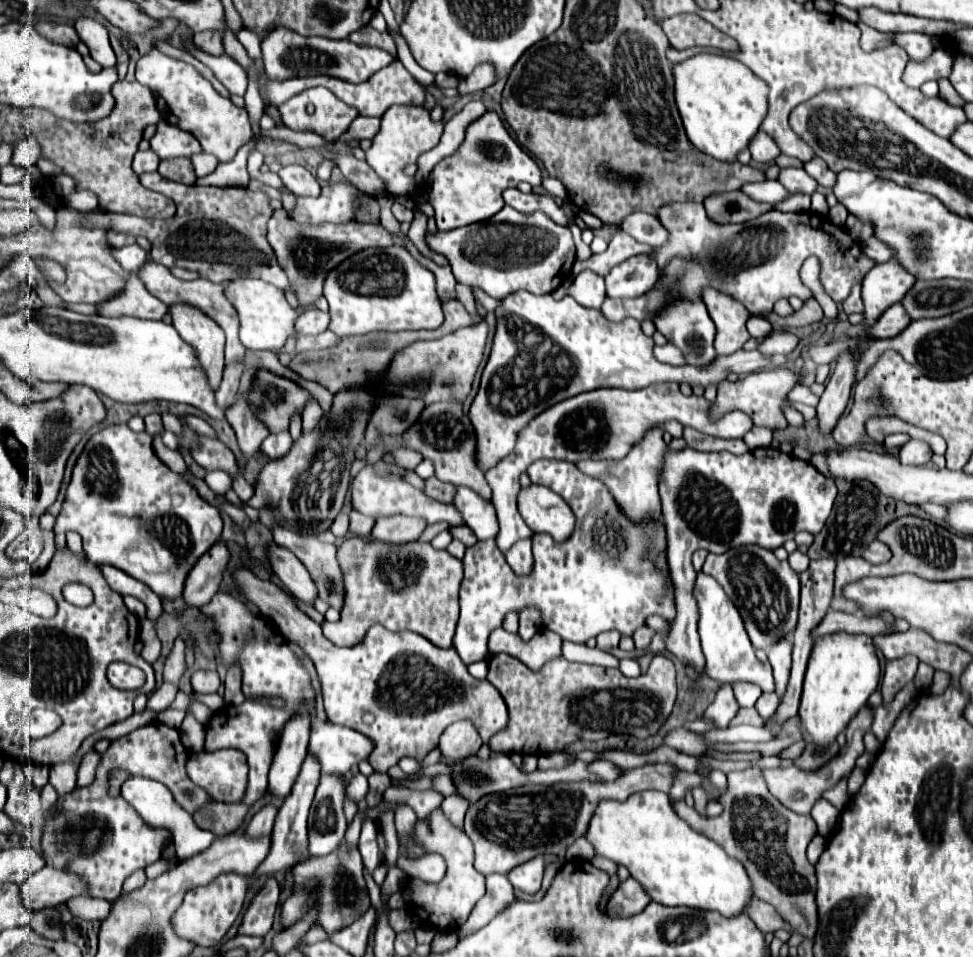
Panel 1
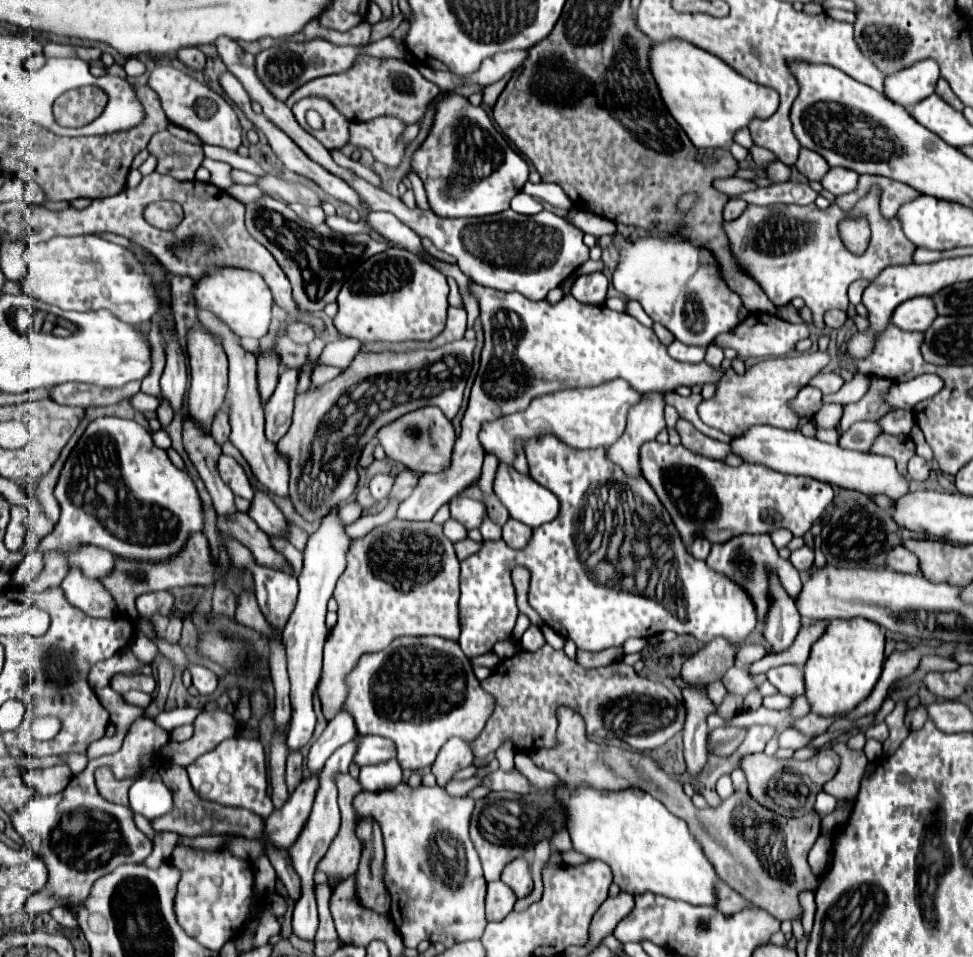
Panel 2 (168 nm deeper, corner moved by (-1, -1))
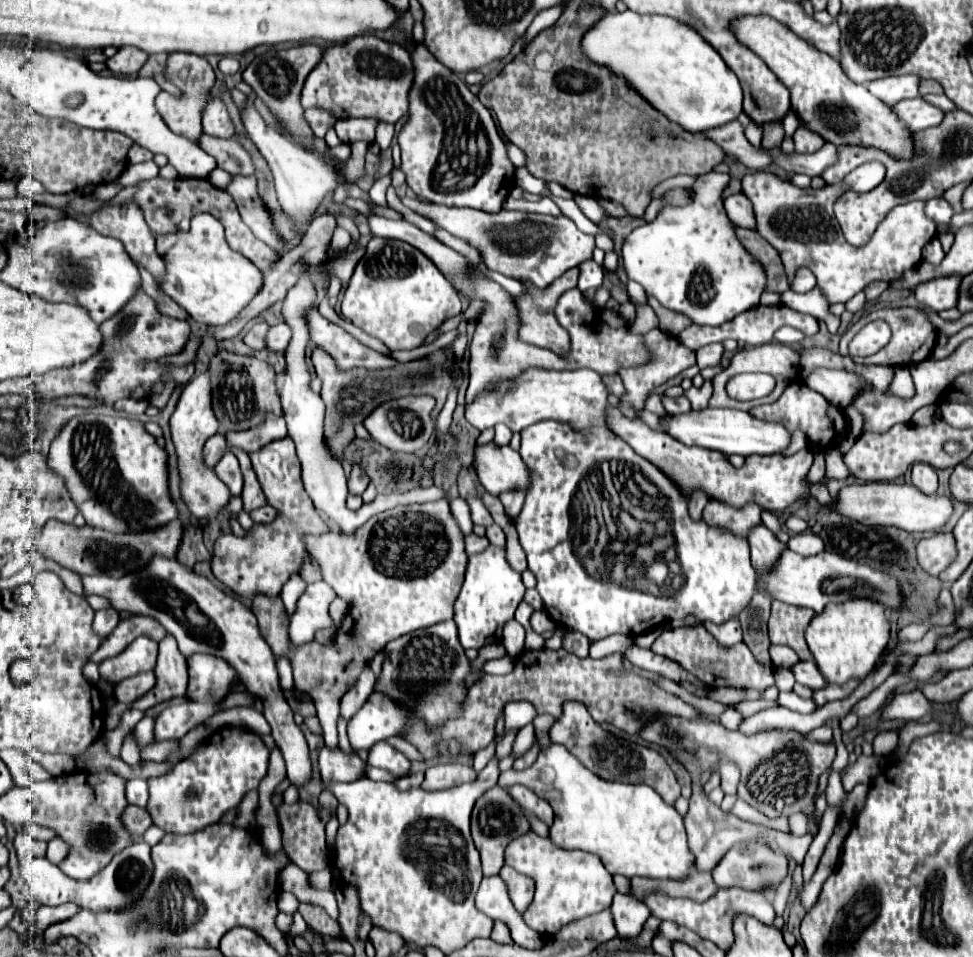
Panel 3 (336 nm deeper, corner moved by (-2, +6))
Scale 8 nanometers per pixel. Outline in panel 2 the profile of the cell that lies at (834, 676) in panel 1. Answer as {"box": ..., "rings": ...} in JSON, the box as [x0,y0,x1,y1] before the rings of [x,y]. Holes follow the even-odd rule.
{"box":[805,618,885,716],"rings":[[[863,618],[831,620],[811,646],[809,660],[805,662],[805,696],[811,702],[811,710],[819,716],[833,716],[853,710],[865,700],[877,684],[885,660],[885,632],[879,624]]]}

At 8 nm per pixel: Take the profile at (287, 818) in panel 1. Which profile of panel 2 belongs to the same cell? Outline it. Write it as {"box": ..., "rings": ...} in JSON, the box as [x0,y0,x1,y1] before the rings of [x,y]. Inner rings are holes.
{"box":[309,710,357,774],"rings":[[[341,710],[325,728],[325,732],[321,734],[319,740],[313,742],[311,752],[309,752],[309,768],[313,774],[317,774],[327,756],[331,756],[331,752],[335,752],[335,748],[347,744],[349,740],[353,740],[357,736],[357,726],[355,720],[351,718],[349,712]]]}

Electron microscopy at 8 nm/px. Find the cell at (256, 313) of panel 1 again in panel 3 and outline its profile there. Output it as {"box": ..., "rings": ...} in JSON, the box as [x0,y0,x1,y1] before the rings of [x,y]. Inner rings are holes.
{"box":[156,213,262,325],"rings":[[[210,213],[194,215],[188,233],[178,231],[156,237],[156,251],[166,263],[164,293],[204,325],[230,323],[262,289],[260,269],[242,253],[230,249],[224,227]]]}

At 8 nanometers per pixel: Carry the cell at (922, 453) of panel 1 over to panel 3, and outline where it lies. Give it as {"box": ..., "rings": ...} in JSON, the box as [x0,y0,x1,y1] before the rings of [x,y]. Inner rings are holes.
{"box":[912,463,938,493],"rings":[[[916,463],[912,467],[912,483],[924,491],[924,493],[936,493],[936,487],[938,487],[938,477],[936,477],[936,471],[926,465],[926,463]]]}

